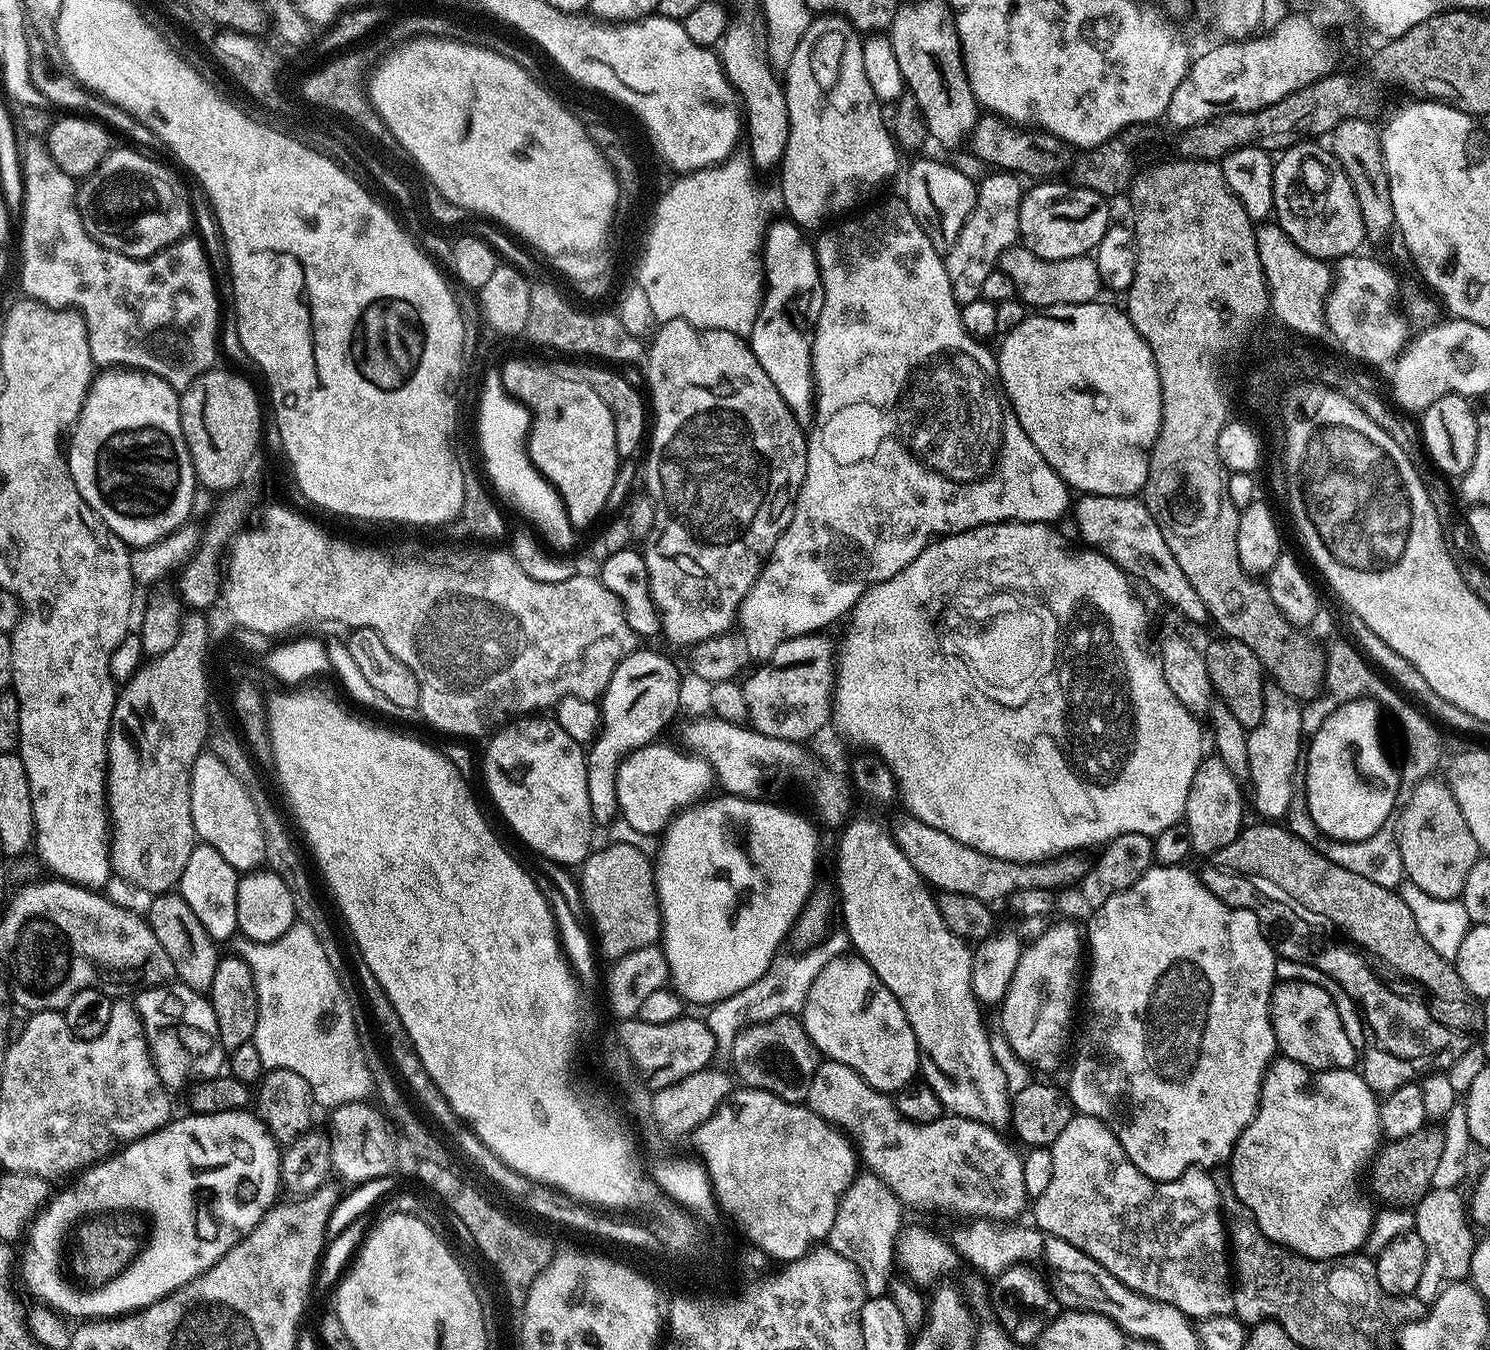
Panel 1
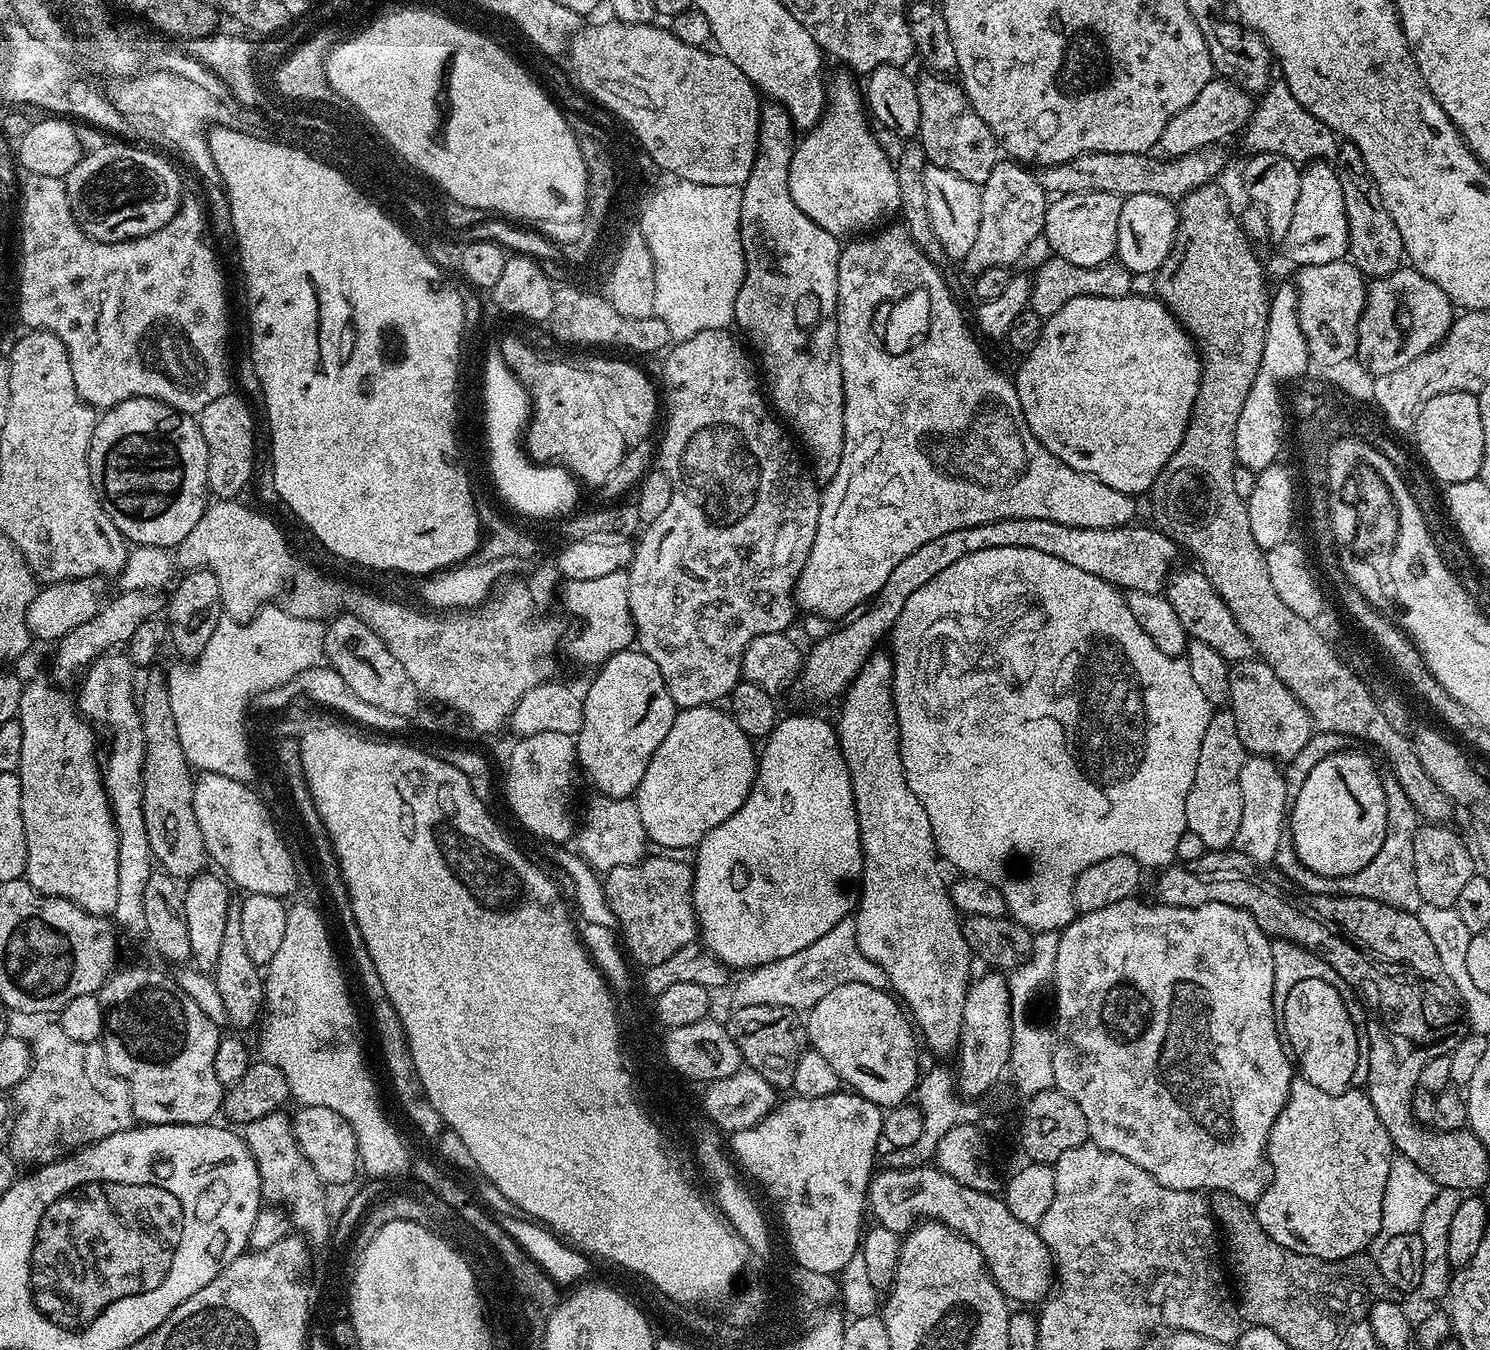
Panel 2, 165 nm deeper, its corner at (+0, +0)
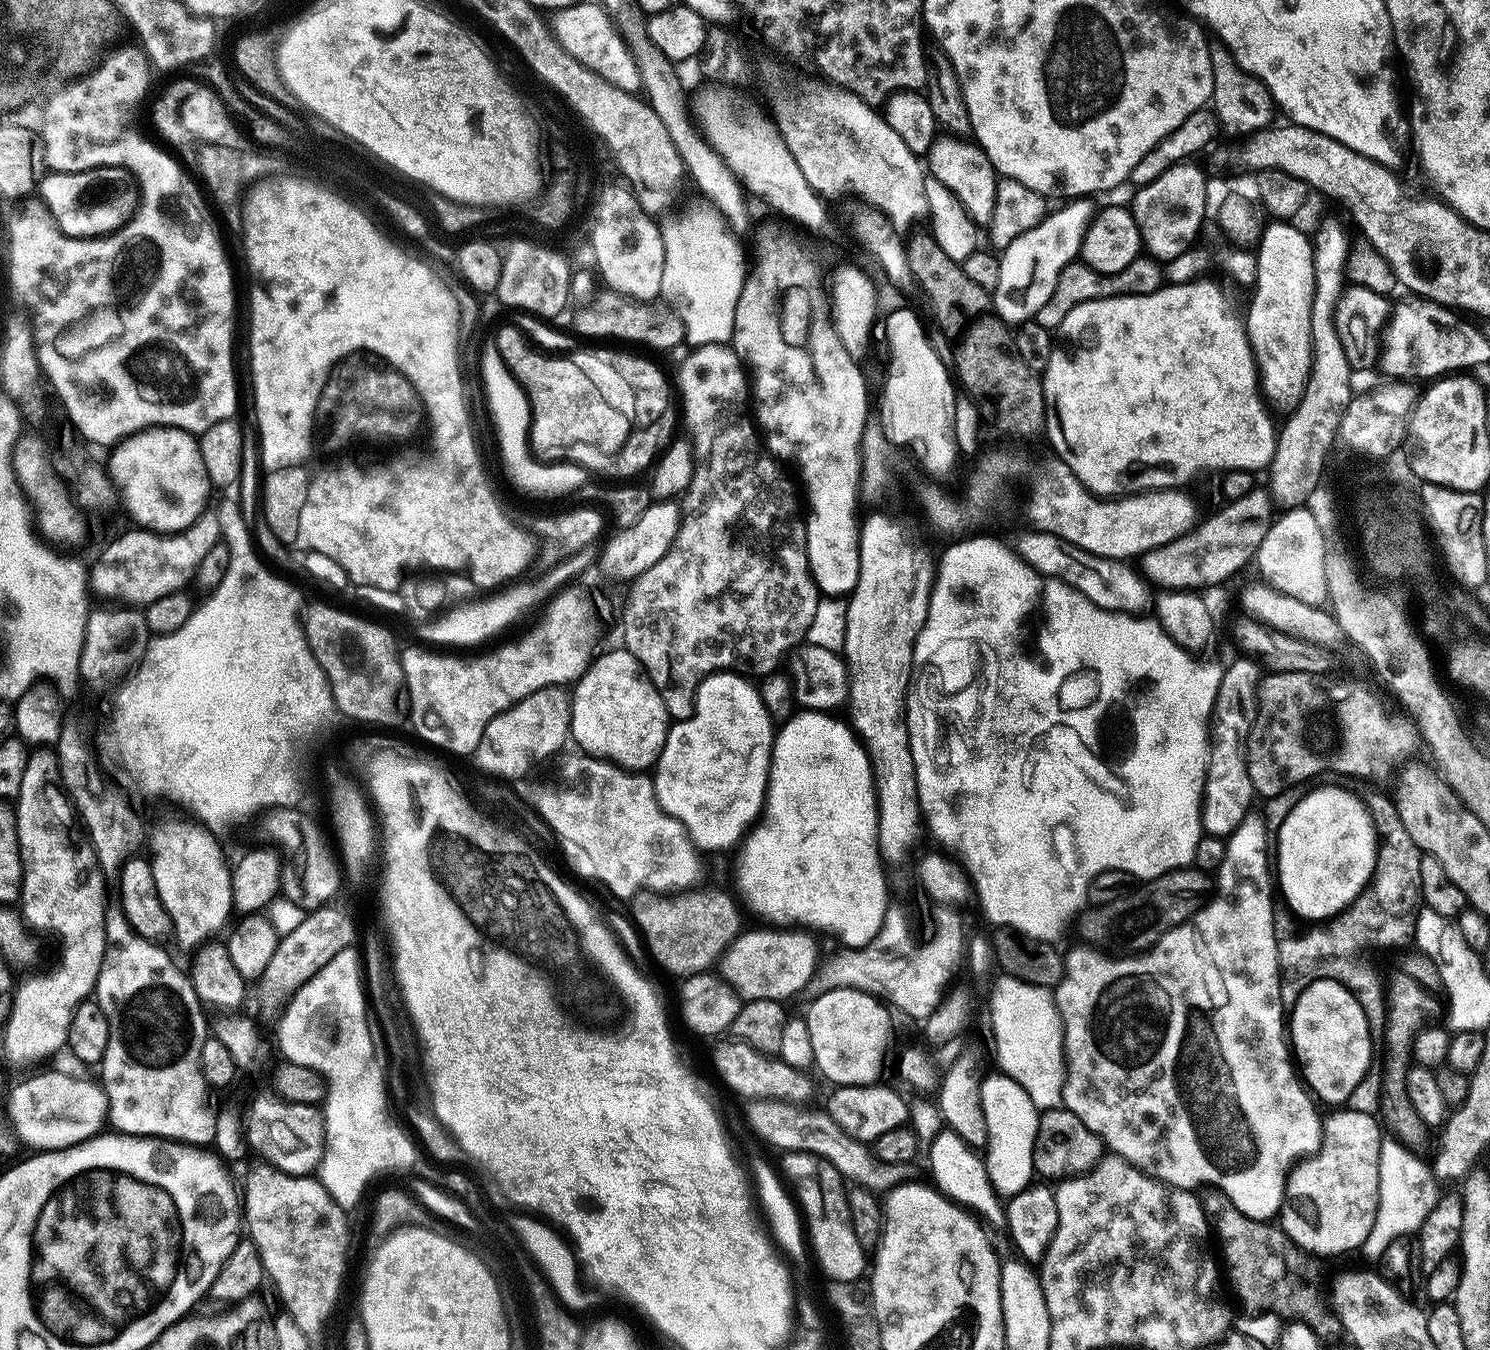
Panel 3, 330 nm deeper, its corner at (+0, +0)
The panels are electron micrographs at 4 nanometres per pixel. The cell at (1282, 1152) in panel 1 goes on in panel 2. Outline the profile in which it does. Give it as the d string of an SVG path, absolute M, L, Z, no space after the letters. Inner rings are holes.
M1293 1079L1288 1091L1288 1100L1284 1103L1284 1108L1278 1114L1278 1118L1268 1135L1266 1164L1270 1169L1270 1179L1267 1181L1260 1199L1254 1205L1256 1217L1262 1226L1262 1230L1266 1230L1266 1234L1270 1234L1270 1238L1274 1242L1278 1242L1278 1246L1286 1246L1298 1254L1306 1254L1319 1260L1345 1260L1347 1256L1363 1253L1369 1247L1372 1239L1381 1232L1383 1226L1383 1196L1386 1194L1386 1182L1390 1176L1394 1149L1390 1138L1386 1134L1386 1126L1382 1126L1382 1122L1378 1122L1378 1114L1374 1114L1374 1106L1370 1102L1370 1098L1363 1091L1356 1091L1349 1090L1338 1094L1326 1094L1326 1090L1318 1090L1318 1086L1314 1086L1309 1080Z

